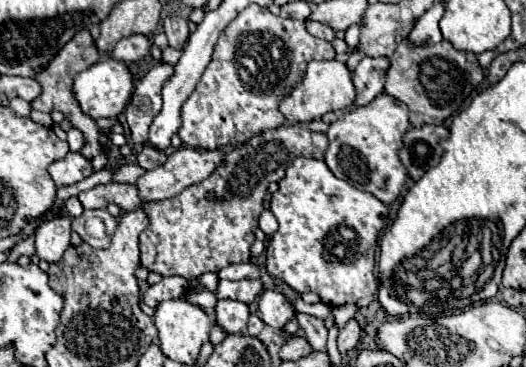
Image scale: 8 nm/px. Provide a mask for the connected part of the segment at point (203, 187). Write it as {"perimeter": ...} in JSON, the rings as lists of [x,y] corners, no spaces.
{"perimeter":[[[284,124],[264,130],[242,146],[236,146],[206,180],[188,186],[170,200],[140,204],[138,190],[128,184],[94,186],[92,190],[80,192],[78,200],[84,210],[106,208],[108,202],[116,202],[122,210],[146,210],[150,228],[140,236],[142,266],[160,276],[182,276],[192,280],[204,272],[218,272],[234,262],[248,262],[268,184],[280,182],[296,156],[322,160],[326,148],[326,134],[302,128],[302,124]]]}

